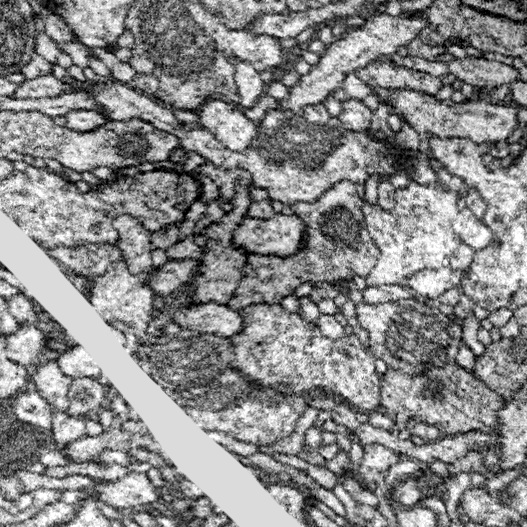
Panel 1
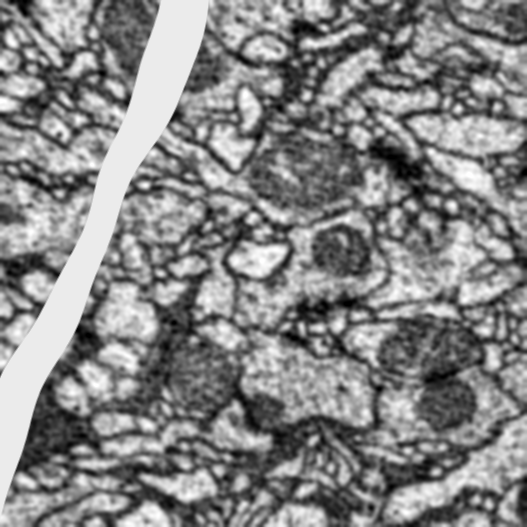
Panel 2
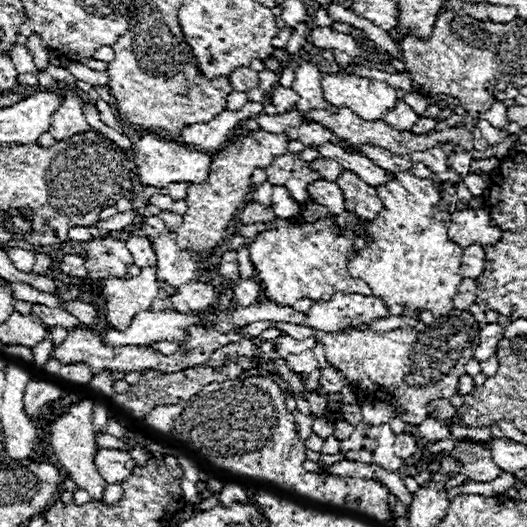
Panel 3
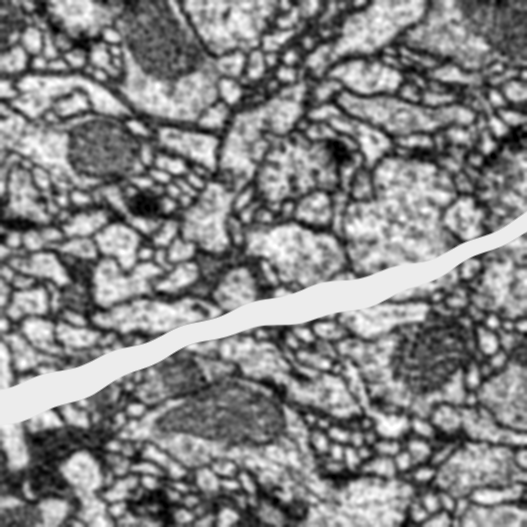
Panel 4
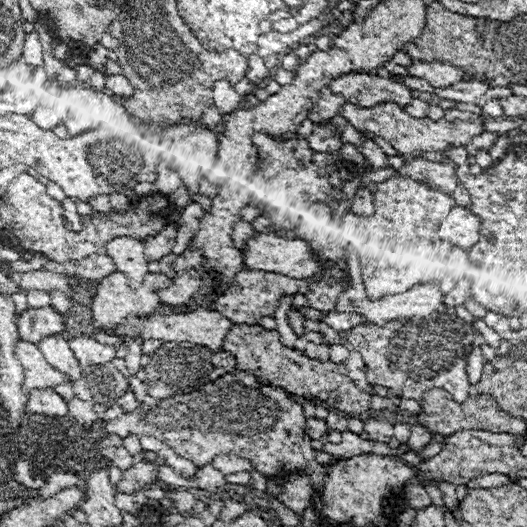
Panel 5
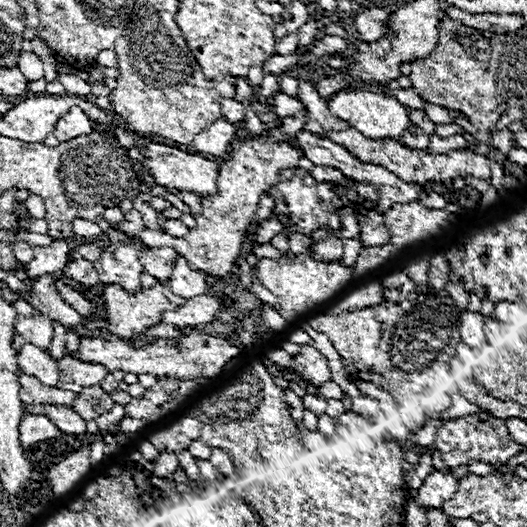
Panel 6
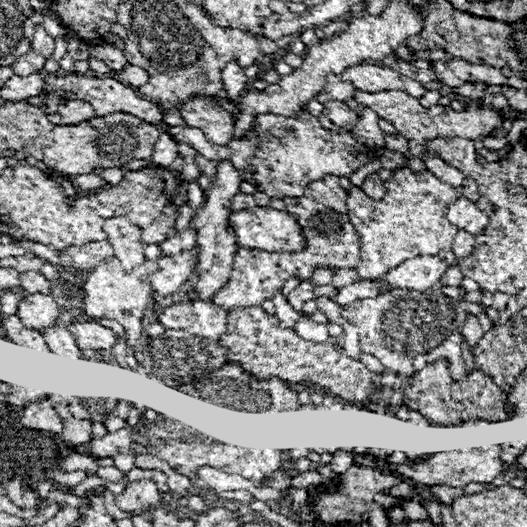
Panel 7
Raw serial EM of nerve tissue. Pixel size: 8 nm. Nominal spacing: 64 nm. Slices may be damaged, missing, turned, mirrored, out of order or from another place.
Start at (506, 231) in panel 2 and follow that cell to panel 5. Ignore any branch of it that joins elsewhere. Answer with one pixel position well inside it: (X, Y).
(462, 198)

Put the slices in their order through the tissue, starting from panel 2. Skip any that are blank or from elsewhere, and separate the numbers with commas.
2, 1, 7, 5, 4, 6, 3

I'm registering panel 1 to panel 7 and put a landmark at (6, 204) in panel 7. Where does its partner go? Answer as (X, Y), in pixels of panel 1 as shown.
(16, 204)

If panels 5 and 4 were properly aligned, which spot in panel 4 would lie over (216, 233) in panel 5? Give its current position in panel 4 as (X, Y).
(208, 226)

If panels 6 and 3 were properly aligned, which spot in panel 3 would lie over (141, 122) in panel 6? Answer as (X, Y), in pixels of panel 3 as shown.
(140, 117)

